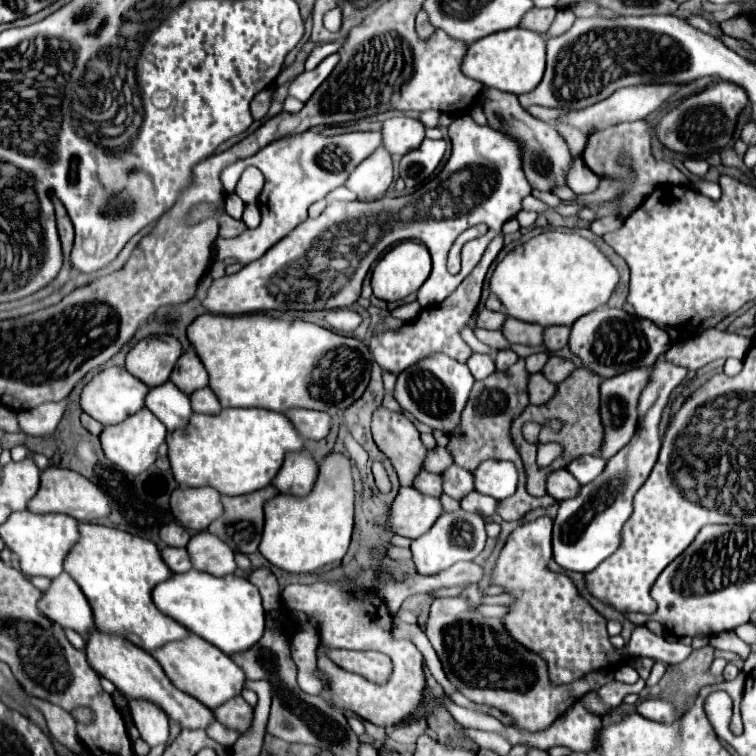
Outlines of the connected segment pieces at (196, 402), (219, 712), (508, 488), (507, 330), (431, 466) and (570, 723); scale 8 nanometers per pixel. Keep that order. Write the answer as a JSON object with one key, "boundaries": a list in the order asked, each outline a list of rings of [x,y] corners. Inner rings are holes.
{"boundaries":[[[[200,388],[200,392],[194,392],[190,396],[192,410],[200,414],[218,414],[222,410],[216,394],[210,388]]],[[[236,696],[236,700],[228,700],[228,704],[222,704],[212,712],[220,724],[228,724],[228,718],[240,718],[242,726],[250,728],[250,722],[254,720],[254,708],[242,696]]],[[[486,460],[480,464],[480,468],[476,468],[474,480],[480,494],[488,494],[496,500],[506,500],[516,492],[518,470],[512,462]]],[[[508,318],[502,334],[512,342],[512,344],[524,344],[524,346],[542,346],[544,344],[544,328],[540,324],[528,324],[516,318]]],[[[434,448],[428,452],[428,460],[424,460],[424,470],[434,472],[434,474],[442,474],[444,470],[448,470],[454,464],[452,454],[446,448]]],[[[580,700],[568,708],[556,722],[540,732],[516,732],[516,728],[508,728],[508,738],[512,744],[532,744],[534,748],[548,750],[552,746],[566,746],[574,752],[588,752],[592,750],[592,736],[596,736],[596,728],[602,726],[602,716],[590,712]]]]}

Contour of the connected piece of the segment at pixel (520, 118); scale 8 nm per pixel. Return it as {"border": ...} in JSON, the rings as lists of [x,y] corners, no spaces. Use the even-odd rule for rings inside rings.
{"border":[[[488,90],[486,102],[482,102],[482,108],[488,118],[488,126],[510,132],[510,136],[516,136],[516,140],[524,144],[524,174],[528,176],[528,182],[532,184],[532,188],[540,192],[552,192],[558,186],[566,186],[572,154],[568,150],[566,140],[558,134],[554,124],[536,120],[520,106],[518,96],[502,92],[502,90]]]}

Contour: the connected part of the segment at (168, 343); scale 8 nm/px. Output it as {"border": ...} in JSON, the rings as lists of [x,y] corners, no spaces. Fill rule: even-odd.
{"border":[[[152,336],[140,340],[126,356],[126,370],[150,388],[170,380],[170,374],[182,356],[182,344],[174,336]]]}

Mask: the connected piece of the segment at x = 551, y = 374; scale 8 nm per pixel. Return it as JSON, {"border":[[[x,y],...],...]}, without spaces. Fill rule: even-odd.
{"border":[[[550,356],[548,364],[544,366],[542,372],[544,372],[544,376],[546,376],[548,380],[560,384],[560,382],[564,382],[574,370],[576,370],[576,366],[574,366],[572,360],[564,360],[564,358],[560,358],[560,356]]]}

